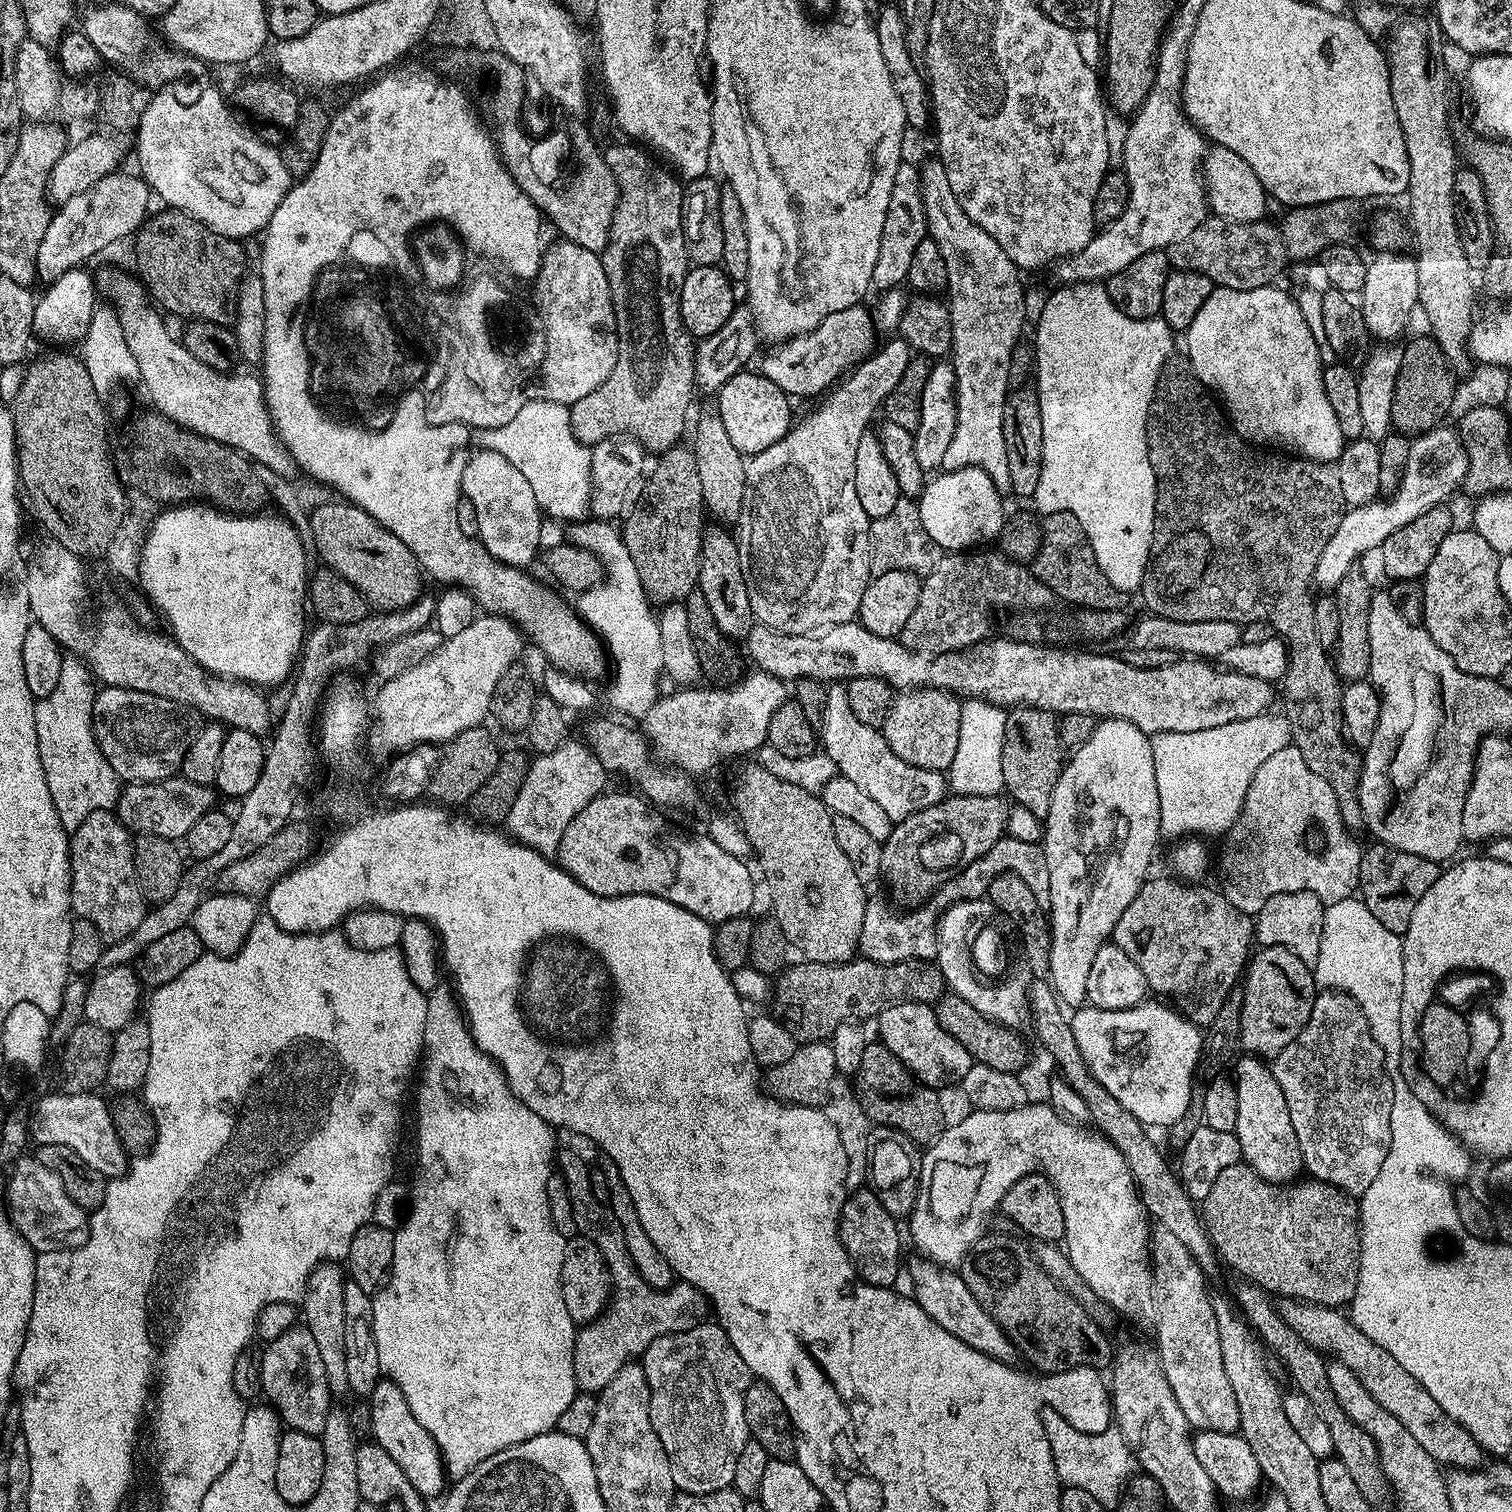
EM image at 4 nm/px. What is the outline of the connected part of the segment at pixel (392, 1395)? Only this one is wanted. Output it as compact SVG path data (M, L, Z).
M381 1378L374 1386L370 1403L372 1403L371 1439L378 1446L382 1446L382 1450L386 1450L386 1454L390 1454L394 1462L398 1462L402 1474L406 1474L410 1486L414 1486L414 1490L418 1490L420 1496L439 1497L446 1488L446 1483L444 1484L446 1473L444 1460L440 1457L440 1447L434 1442L434 1438L430 1438L426 1426L422 1426L422 1422L418 1422L418 1418L410 1414L410 1406L406 1403L406 1396L402 1394L402 1390L392 1380Z

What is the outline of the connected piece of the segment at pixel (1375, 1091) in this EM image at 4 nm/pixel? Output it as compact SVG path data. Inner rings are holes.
M1320 990L1316 993L1316 1001L1310 1010L1310 1018L1304 1029L1298 1034L1298 1038L1294 1038L1294 1042L1290 1042L1290 1046L1286 1046L1286 1050L1282 1050L1282 1054L1278 1054L1270 1064L1278 1086L1282 1086L1282 1094L1286 1094L1286 1106L1290 1110L1290 1122L1294 1126L1294 1134L1298 1134L1298 1146L1302 1150L1307 1175L1327 1184L1332 1184L1336 1188L1341 1188L1353 1198L1359 1198L1364 1195L1366 1190L1370 1190L1370 1186L1373 1184L1374 1178L1378 1178L1378 1170L1382 1170L1382 1162L1386 1162L1386 1154L1390 1150L1390 1142L1392 1141L1390 1106L1394 1102L1394 1086L1390 1071L1388 1072L1384 1063L1386 1063L1386 1057L1382 1046L1378 1046L1378 1042L1374 1042L1374 1034L1370 1034L1366 1014L1362 1014L1356 999L1347 996L1345 992Z

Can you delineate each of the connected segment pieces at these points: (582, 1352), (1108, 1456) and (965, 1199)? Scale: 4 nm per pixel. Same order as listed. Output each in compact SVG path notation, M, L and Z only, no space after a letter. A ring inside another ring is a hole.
M561 1151L558 1156L558 1172L563 1176L564 1185L570 1194L576 1231L600 1251L610 1273L610 1303L606 1311L596 1319L577 1327L574 1342L576 1387L582 1392L599 1394L615 1376L625 1371L624 1364L630 1363L635 1356L637 1359L648 1349L650 1342L654 1342L660 1336L690 1330L705 1323L710 1316L710 1301L693 1284L676 1282L663 1290L657 1290L642 1279L636 1270L635 1262L626 1250L622 1228L612 1215L611 1207L594 1195L592 1176L588 1173L583 1158L576 1152L563 1152Z
M1049 1407L1041 1411L1040 1417L1046 1438L1050 1438L1050 1450L1061 1485L1086 1490L1086 1494L1094 1494L1094 1498L1098 1498L1102 1505L1119 1505L1124 1485L1134 1472L1134 1457L1120 1429L1113 1426L1102 1434L1086 1434L1070 1426L1070 1422L1066 1422L1058 1410Z
M1029 1102L1024 1107L1014 1109L992 1110L979 1109L972 1110L969 1116L961 1118L957 1124L949 1123L944 1131L927 1145L923 1153L920 1166L920 1193L916 1199L916 1208L912 1211L910 1219L907 1221L908 1228L912 1231L912 1244L917 1248L919 1255L925 1260L941 1266L956 1266L963 1261L964 1257L972 1251L972 1245L986 1234L984 1228L988 1224L988 1215L992 1211L999 1209L1004 1203L1006 1190L1014 1182L1018 1182L1023 1176L1028 1176L1032 1172L1046 1174L1056 1187L1058 1198L1062 1202L1062 1214L1064 1215L1064 1239L1068 1260L1072 1264L1073 1271L1077 1277L1081 1276L1086 1283L1092 1287L1093 1292L1112 1307L1117 1308L1124 1316L1129 1316L1132 1320L1137 1320L1142 1327L1151 1329L1156 1322L1156 1303L1152 1301L1152 1265L1150 1263L1150 1217L1144 1203L1140 1200L1140 1194L1136 1190L1136 1184L1132 1181L1132 1175L1128 1169L1128 1162L1123 1154L1108 1140L1108 1137L1099 1131L1091 1130L1087 1132L1084 1128L1075 1128L1075 1123L1069 1122L1063 1115L1057 1112L1048 1102L1035 1104Z

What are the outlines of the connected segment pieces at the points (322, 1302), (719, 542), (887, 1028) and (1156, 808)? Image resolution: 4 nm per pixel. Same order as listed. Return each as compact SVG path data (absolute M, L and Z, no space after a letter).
M320 1265L308 1280L308 1288L300 1306L303 1325L310 1330L314 1342L317 1343L318 1354L321 1355L322 1366L326 1371L328 1388L336 1400L350 1394L346 1371L344 1285L344 1272L339 1265Z
M712 532L703 537L700 546L700 579L698 581L698 590L704 595L706 606L710 606L710 614L718 626L720 635L725 638L731 638L733 641L743 641L749 630L752 629L754 617L752 607L750 606L750 594L746 590L746 582L742 574L740 565L740 545L728 532Z
M904 1000L882 1010L878 1023L879 1043L886 1045L912 1071L913 1076L929 1088L940 1090L943 1089L943 1084L959 1085L964 1075L972 1068L974 1061L966 1046L962 1046L962 1042L950 1038L950 1034L942 1030L933 1005Z
M1101 719L1088 740L1067 757L1062 774L1058 778L1058 786L1054 786L1054 798L1050 798L1050 810L1046 817L1042 841L1042 847L1046 854L1046 867L1050 870L1050 898L1046 901L1046 912L1050 917L1052 941L1048 947L1047 975L1050 977L1050 983L1057 997L1065 1005L1080 1006L1085 1003L1086 982L1090 979L1090 966L1094 966L1094 954L1103 944L1109 943L1118 918L1122 918L1126 906L1130 906L1130 902L1134 902L1138 890L1144 885L1144 881L1149 879L1148 867L1152 864L1152 855L1156 852L1156 843L1159 840L1162 840L1160 803L1158 802L1158 782L1154 782L1154 754L1149 733L1138 730L1138 726L1134 726L1134 722L1129 720Z

